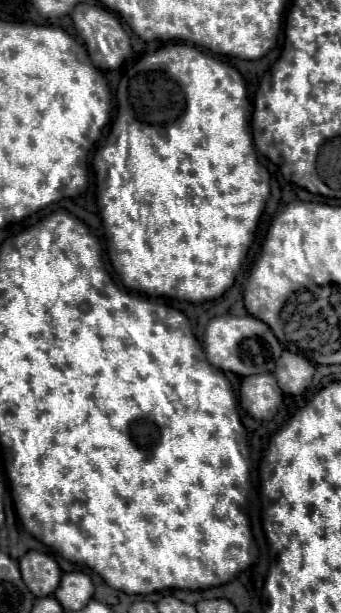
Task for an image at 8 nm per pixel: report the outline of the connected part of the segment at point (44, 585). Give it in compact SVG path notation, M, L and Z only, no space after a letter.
M30 550L20 558L20 572L34 596L50 596L58 588L62 570L50 554Z

